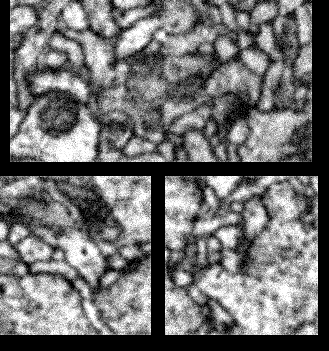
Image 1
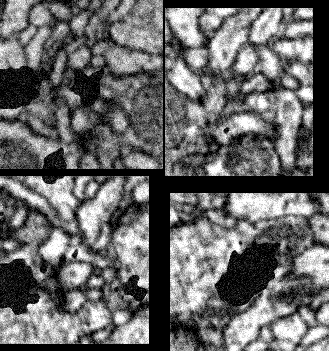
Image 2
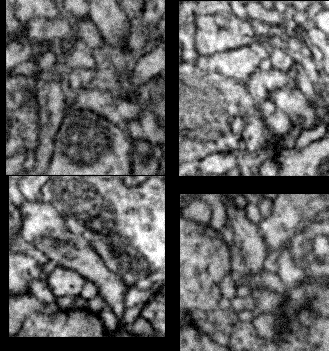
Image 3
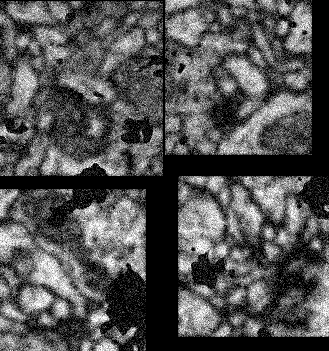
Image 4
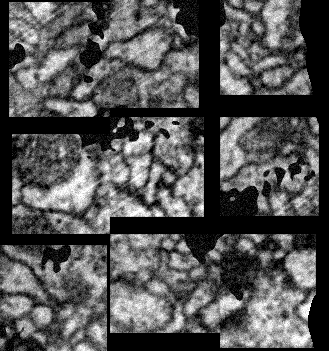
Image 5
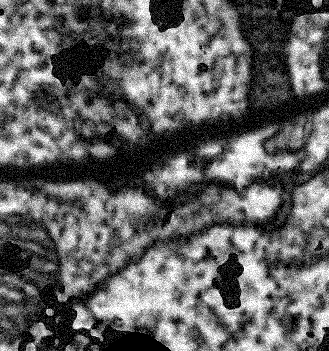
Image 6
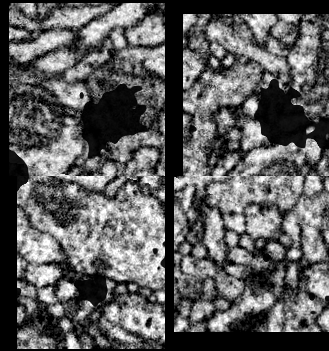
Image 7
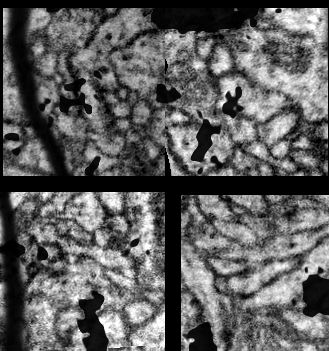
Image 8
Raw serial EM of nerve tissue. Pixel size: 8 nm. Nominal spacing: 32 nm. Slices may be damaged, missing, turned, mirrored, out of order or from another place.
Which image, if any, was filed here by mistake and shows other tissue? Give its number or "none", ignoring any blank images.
6

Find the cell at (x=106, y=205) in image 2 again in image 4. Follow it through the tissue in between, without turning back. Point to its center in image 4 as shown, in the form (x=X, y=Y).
(x=249, y=216)

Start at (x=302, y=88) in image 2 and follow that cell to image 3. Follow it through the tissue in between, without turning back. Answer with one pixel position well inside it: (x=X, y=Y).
(x=28, y=69)

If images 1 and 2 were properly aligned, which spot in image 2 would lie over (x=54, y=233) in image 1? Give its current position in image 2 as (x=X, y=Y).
(x=273, y=312)

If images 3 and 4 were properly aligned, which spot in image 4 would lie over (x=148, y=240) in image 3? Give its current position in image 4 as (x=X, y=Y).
(x=117, y=262)

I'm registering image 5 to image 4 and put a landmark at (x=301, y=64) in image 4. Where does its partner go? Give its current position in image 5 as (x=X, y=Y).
(x=277, y=62)

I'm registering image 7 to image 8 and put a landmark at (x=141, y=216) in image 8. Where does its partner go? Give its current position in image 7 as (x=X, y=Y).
(x=310, y=26)

